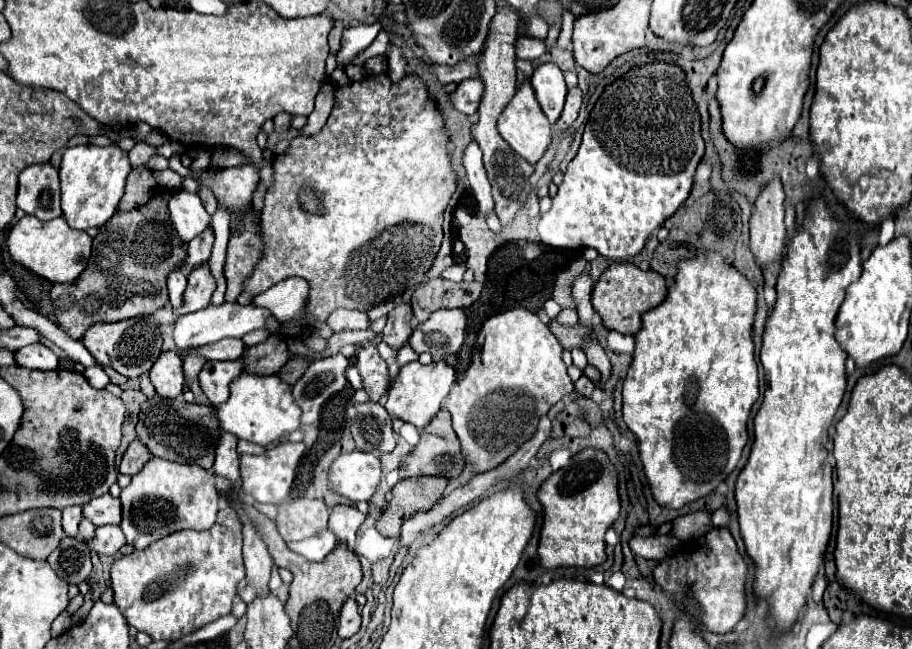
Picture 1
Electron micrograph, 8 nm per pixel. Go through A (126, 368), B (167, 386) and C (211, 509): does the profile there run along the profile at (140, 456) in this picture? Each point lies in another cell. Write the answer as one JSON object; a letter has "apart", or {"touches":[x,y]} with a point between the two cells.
{"A":"apart","B":"apart","C":{"touches":[143,467]}}

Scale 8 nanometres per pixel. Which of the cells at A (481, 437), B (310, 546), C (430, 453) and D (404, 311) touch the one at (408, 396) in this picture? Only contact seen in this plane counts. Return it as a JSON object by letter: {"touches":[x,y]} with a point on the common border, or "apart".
{"A":{"touches":[447,395]},"B":"apart","C":{"touches":[432,418]},"D":"apart"}

